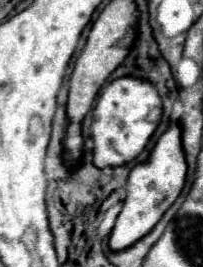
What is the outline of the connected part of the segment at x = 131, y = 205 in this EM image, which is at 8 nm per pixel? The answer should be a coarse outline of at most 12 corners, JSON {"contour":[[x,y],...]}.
{"contour":[[177,123],[129,173],[109,235],[131,247],[157,225],[185,185]]}

